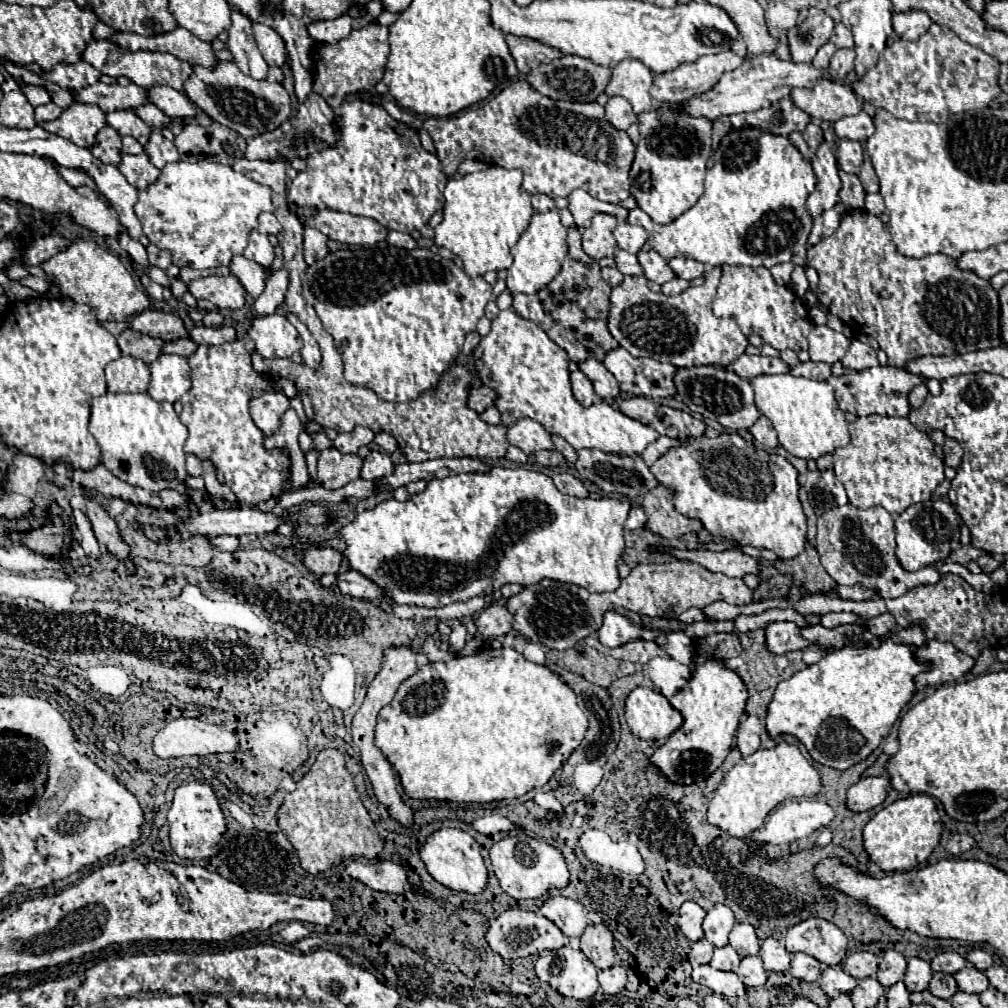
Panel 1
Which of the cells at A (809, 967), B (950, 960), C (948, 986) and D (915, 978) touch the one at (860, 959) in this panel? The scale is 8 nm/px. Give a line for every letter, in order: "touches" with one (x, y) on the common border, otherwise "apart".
A: apart
B: apart
C: apart
D: apart

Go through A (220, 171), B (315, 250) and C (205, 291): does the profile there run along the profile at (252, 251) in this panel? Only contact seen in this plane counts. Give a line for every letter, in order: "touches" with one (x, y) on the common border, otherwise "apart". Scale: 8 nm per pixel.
A: touches (247, 240)
B: apart
C: apart

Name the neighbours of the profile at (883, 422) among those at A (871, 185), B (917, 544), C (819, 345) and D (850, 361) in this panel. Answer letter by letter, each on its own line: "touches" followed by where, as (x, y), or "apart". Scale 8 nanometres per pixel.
A: apart
B: touches (911, 505)
C: apart
D: apart

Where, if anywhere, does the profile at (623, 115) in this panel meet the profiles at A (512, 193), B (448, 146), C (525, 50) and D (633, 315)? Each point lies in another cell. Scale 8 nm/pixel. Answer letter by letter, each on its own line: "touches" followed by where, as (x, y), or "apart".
A: apart
B: touches (610, 123)
C: apart
D: apart

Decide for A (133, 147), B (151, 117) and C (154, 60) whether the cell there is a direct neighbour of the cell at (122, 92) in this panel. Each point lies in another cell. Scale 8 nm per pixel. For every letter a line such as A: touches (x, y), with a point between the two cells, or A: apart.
A: apart
B: touches (139, 105)
C: touches (138, 85)

